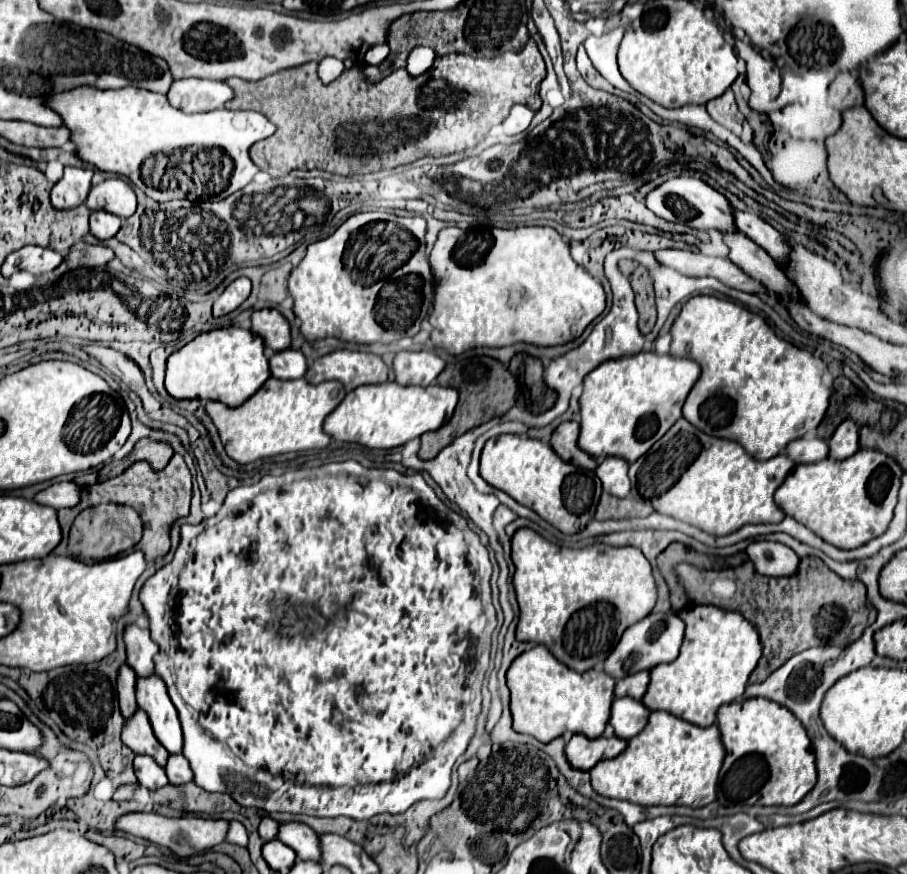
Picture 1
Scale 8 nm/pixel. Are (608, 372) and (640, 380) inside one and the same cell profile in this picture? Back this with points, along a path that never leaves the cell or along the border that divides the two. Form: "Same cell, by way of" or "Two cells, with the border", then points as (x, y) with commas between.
Same cell, by way of (616, 391)

